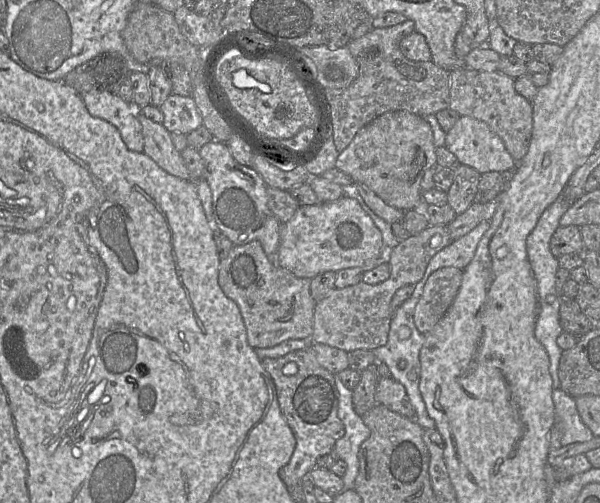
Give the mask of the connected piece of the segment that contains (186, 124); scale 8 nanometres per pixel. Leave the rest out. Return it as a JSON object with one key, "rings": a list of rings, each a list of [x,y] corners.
{"rings":[[[172,93],[159,108],[164,115],[163,125],[171,133],[187,135],[203,124],[201,114],[191,96]]]}

